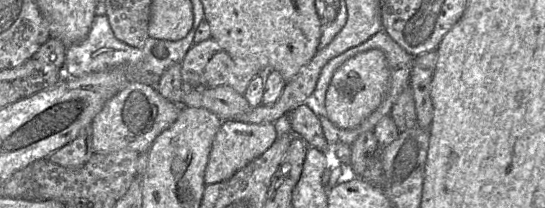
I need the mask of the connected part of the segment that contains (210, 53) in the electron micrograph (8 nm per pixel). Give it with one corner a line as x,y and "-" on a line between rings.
212,38
193,44
181,63
181,77
185,86
193,88
229,86
239,94
244,94
251,80
260,73
256,66
233,59

